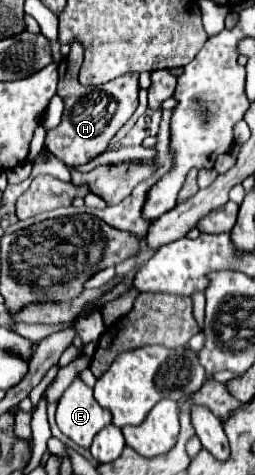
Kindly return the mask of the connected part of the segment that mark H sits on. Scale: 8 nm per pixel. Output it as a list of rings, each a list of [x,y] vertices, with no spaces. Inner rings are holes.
[[[79,43],[70,45],[70,52],[60,64],[58,96],[64,100],[62,120],[56,128],[46,132],[46,148],[68,166],[88,164],[92,158],[102,154],[114,134],[126,124],[126,120],[138,108],[138,74],[128,74],[124,80],[114,80],[104,86],[82,86],[78,82],[78,70],[82,64],[84,49]]]

